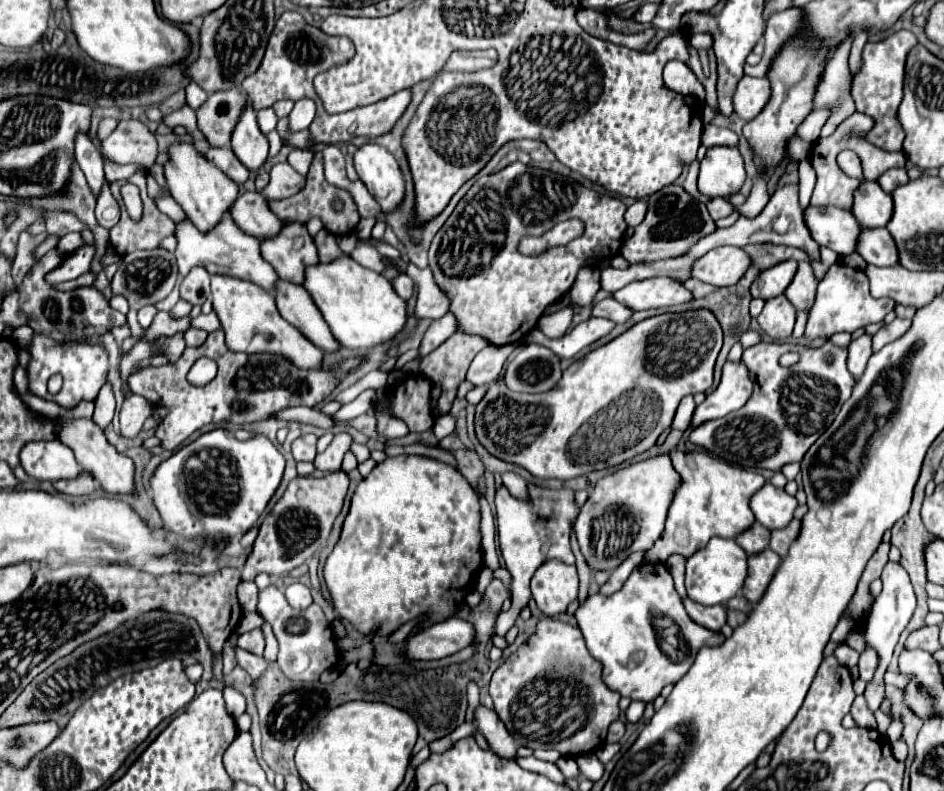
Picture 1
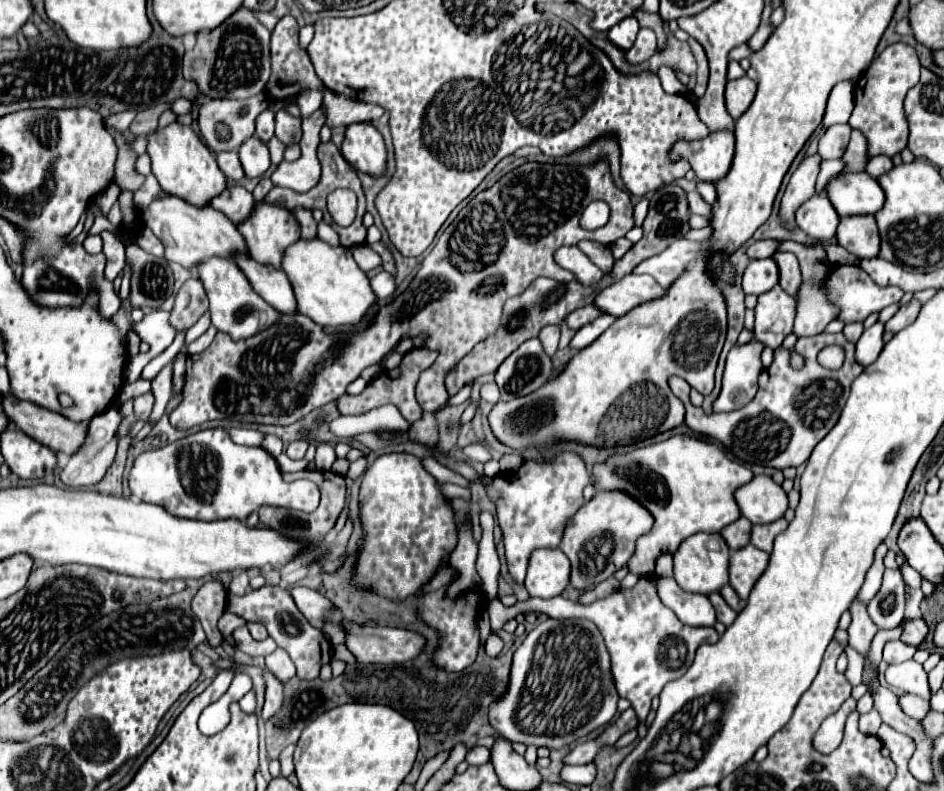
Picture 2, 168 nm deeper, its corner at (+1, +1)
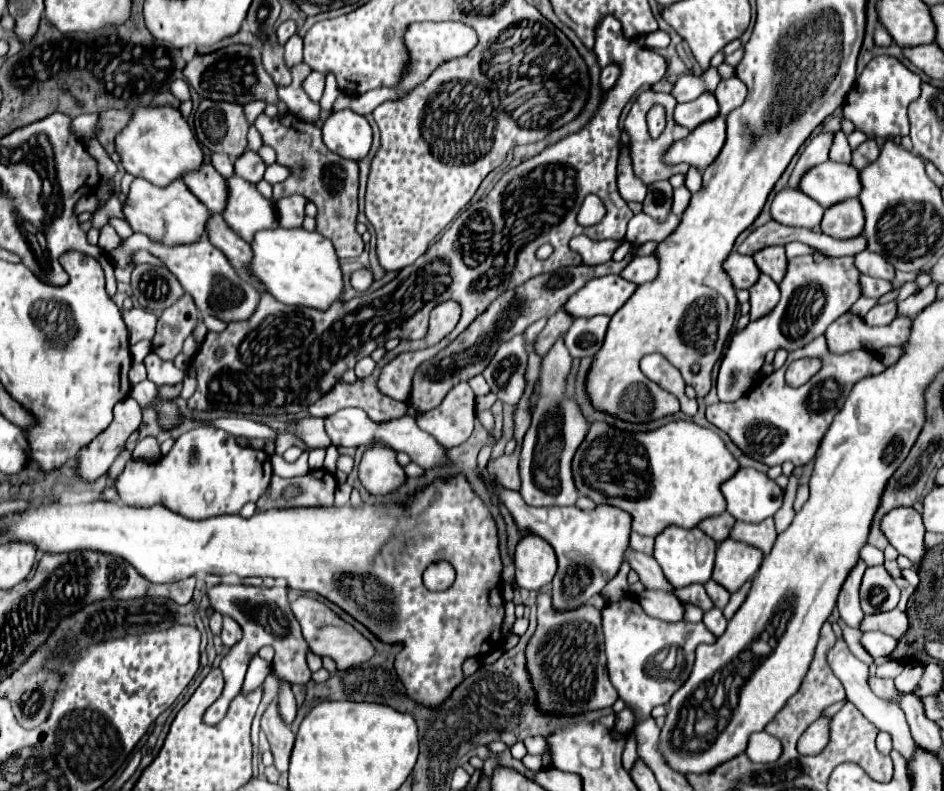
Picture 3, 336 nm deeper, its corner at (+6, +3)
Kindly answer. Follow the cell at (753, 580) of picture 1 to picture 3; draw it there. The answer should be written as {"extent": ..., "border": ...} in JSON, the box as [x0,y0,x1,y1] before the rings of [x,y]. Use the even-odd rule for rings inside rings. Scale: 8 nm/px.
{"extent":[711,539,763,593],"border":[[[725,539],[717,547],[717,559],[711,579],[733,593],[757,573],[761,561],[763,553],[759,549],[733,539]]]}

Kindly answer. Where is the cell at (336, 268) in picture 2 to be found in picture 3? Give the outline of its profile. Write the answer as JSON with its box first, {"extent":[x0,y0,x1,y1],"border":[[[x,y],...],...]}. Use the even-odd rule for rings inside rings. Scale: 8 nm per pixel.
{"extent":[249,229,343,309],"border":[[[263,229],[257,231],[251,241],[253,257],[249,261],[249,273],[263,283],[263,287],[281,303],[303,305],[313,309],[327,309],[333,301],[341,299],[343,275],[333,249],[333,243],[319,233],[297,229]]]}

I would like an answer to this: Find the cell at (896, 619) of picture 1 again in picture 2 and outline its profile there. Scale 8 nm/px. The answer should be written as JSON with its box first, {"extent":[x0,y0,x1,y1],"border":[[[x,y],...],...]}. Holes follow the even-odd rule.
{"extent":[868,569,904,629],"border":[[[886,569],[882,589],[868,605],[868,615],[878,629],[894,629],[904,619],[904,579],[898,569]]]}

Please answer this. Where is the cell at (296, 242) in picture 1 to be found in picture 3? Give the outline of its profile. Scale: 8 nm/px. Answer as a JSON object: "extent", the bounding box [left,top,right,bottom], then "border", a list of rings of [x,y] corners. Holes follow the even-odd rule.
{"extent":[223,175,277,243],"border":[[[237,175],[225,181],[229,189],[229,199],[227,209],[223,211],[223,219],[237,235],[251,243],[257,231],[273,229],[277,225],[273,201],[265,199],[255,185],[243,181]]]}

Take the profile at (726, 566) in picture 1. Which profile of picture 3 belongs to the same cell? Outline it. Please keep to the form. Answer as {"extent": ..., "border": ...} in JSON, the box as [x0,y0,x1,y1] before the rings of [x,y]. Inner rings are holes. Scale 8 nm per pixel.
{"extent":[653,525,717,587],"border":[[[669,525],[669,529],[663,529],[659,537],[655,537],[653,557],[661,565],[663,575],[673,587],[685,587],[691,583],[707,583],[711,579],[713,563],[715,563],[715,549],[717,543],[707,537],[701,529],[681,529],[677,525]]]}

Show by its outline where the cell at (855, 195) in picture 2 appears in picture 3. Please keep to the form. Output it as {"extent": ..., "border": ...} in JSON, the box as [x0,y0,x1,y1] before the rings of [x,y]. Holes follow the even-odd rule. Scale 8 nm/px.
{"extent":[799,161,861,207],"border":[[[825,161],[823,165],[815,165],[811,167],[799,181],[799,189],[813,197],[821,207],[831,207],[839,201],[845,201],[849,197],[859,197],[861,191],[861,183],[859,183],[859,171],[853,165],[845,165],[845,163],[835,163],[835,161]]]}

